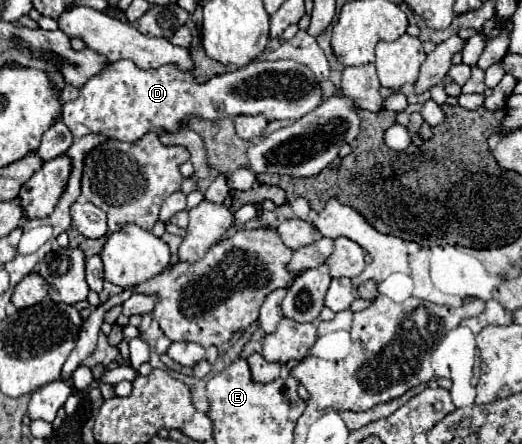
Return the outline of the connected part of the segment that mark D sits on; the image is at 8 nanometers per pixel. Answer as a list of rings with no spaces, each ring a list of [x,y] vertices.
[[[118,60],[110,64],[108,68],[104,68],[100,74],[96,74],[94,78],[90,78],[86,86],[80,90],[78,100],[62,106],[62,120],[72,130],[74,138],[96,132],[96,134],[104,134],[106,138],[116,138],[122,142],[136,142],[148,130],[156,130],[158,134],[162,130],[178,130],[192,114],[206,118],[206,120],[238,116],[238,114],[264,114],[268,120],[282,120],[282,118],[298,120],[304,114],[312,112],[316,106],[320,106],[320,102],[322,102],[322,90],[312,70],[292,60],[252,62],[236,72],[214,76],[206,84],[196,84],[190,72],[182,72],[172,64],[160,66],[158,70],[140,70],[130,60]]]

